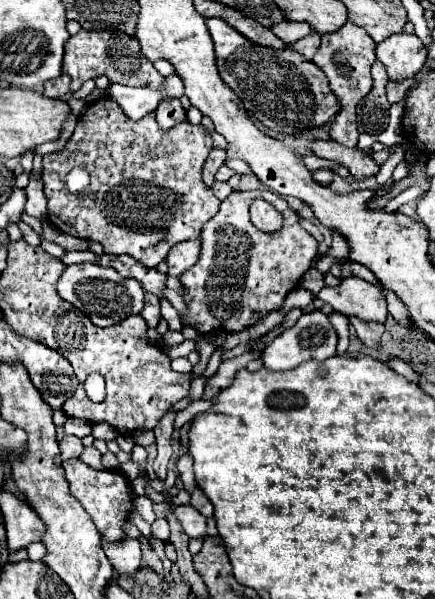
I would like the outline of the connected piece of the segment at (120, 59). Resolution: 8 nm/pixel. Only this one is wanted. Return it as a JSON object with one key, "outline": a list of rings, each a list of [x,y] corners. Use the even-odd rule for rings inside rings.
{"outline":[[[79,30],[65,42],[63,56],[63,74],[71,76],[71,92],[77,92],[81,84],[89,78],[105,74],[111,82],[121,82],[125,86],[147,86],[151,90],[161,90],[165,78],[153,68],[151,62],[145,62],[141,48],[133,36],[113,34],[113,32],[87,32]]]}

